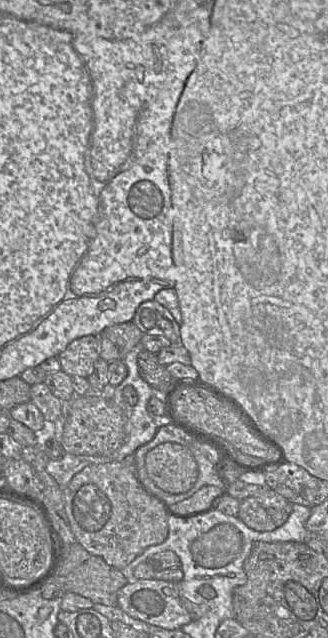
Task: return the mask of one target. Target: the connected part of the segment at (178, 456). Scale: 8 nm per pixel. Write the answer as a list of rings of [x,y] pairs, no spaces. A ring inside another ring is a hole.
[[[161,443],[146,454],[145,462],[149,477],[170,494],[187,492],[198,479],[198,465],[189,446]]]

